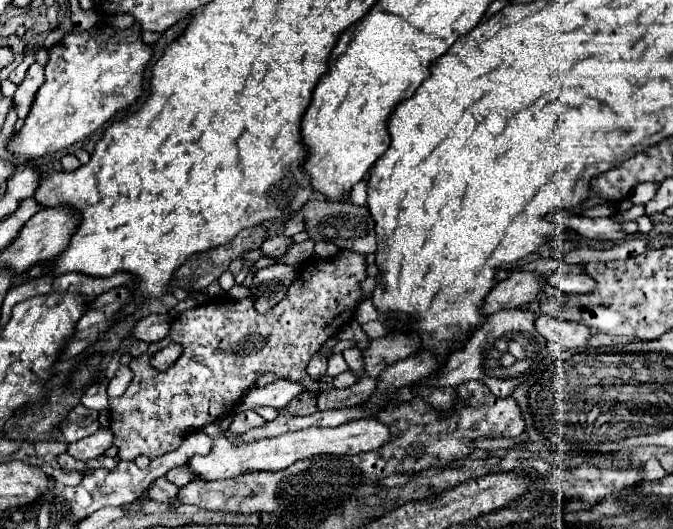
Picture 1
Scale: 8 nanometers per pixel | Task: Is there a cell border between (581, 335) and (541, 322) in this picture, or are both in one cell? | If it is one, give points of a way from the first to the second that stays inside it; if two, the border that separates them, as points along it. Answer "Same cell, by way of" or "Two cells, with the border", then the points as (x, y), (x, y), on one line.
Same cell, by way of (576, 337), (564, 329), (547, 328)

